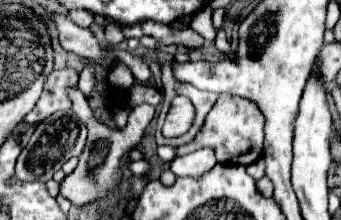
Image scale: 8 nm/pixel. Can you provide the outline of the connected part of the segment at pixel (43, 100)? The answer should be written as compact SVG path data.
M74 68L54 70L46 80L46 88L44 88L38 104L24 118L24 124L36 126L36 124L42 124L42 120L46 120L50 114L54 114L58 110L70 110L72 102L70 102L68 92L76 86L78 86L78 70L74 70Z

